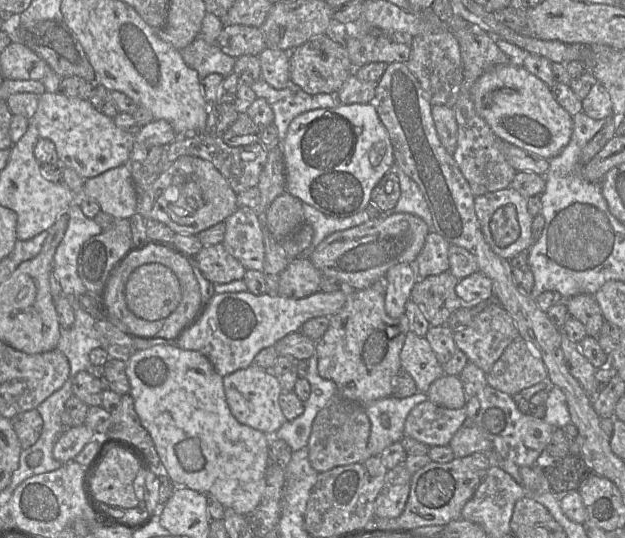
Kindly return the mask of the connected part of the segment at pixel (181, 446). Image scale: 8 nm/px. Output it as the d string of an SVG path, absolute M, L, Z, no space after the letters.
M175 342L137 350L126 363L130 395L141 425L149 433L160 460L160 470L177 487L211 494L224 508L248 516L260 504L269 466L272 436L239 423L230 412L225 398L223 377L202 353L179 348Z

